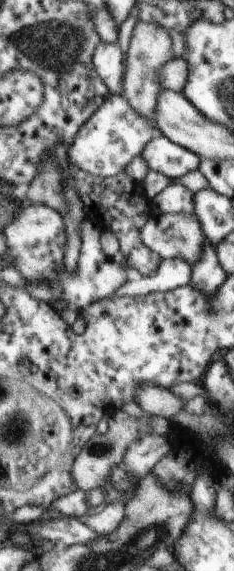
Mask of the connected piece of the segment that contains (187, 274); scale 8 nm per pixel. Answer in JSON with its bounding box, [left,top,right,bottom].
[113,259,192,297]

